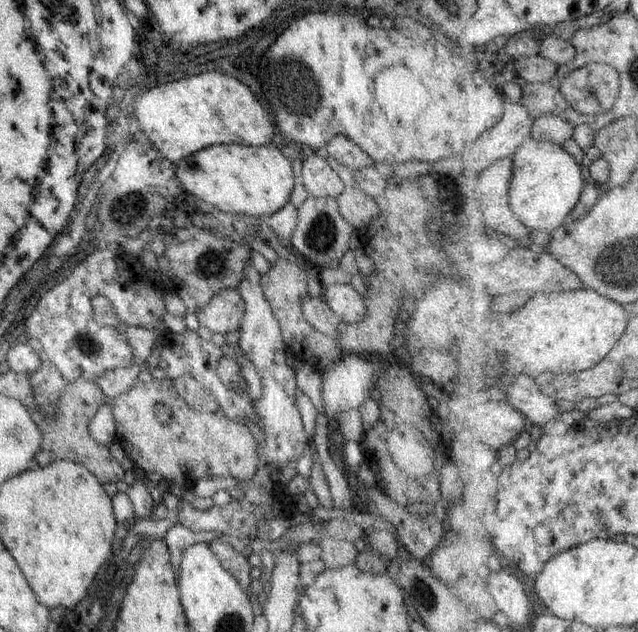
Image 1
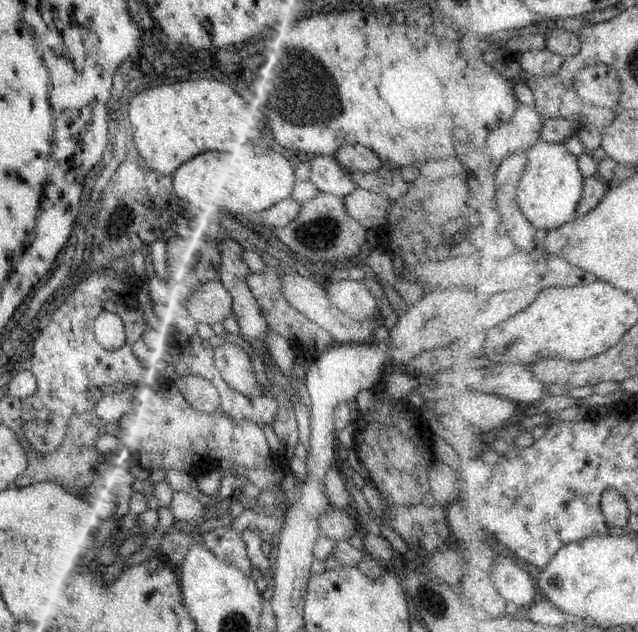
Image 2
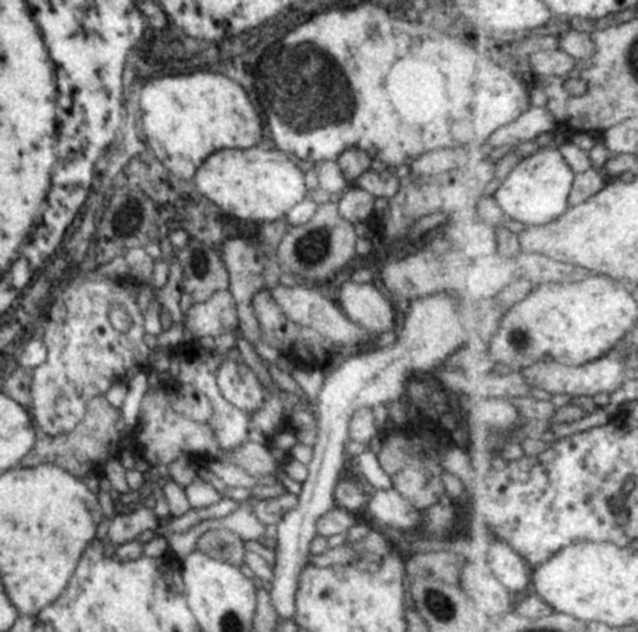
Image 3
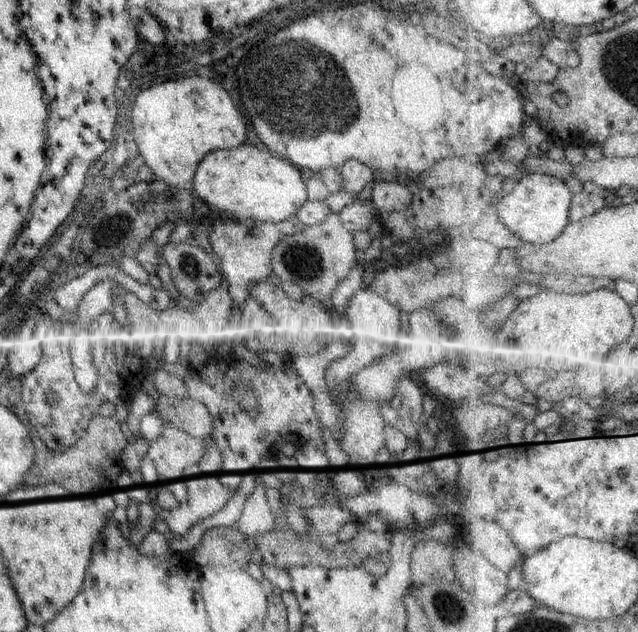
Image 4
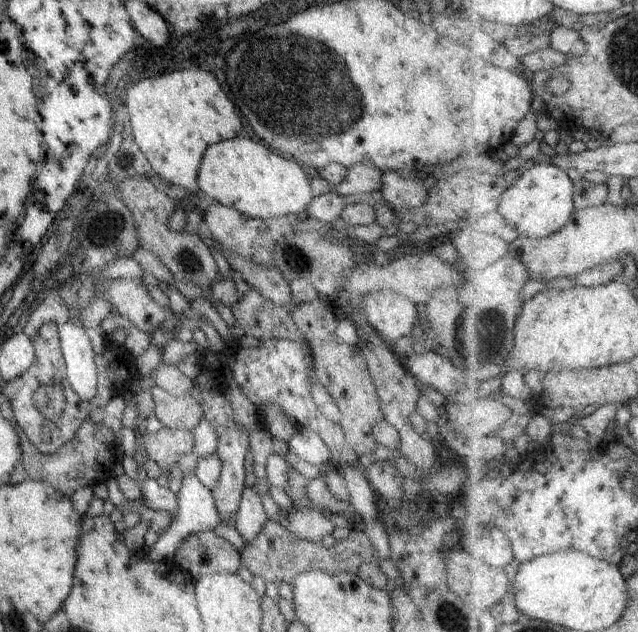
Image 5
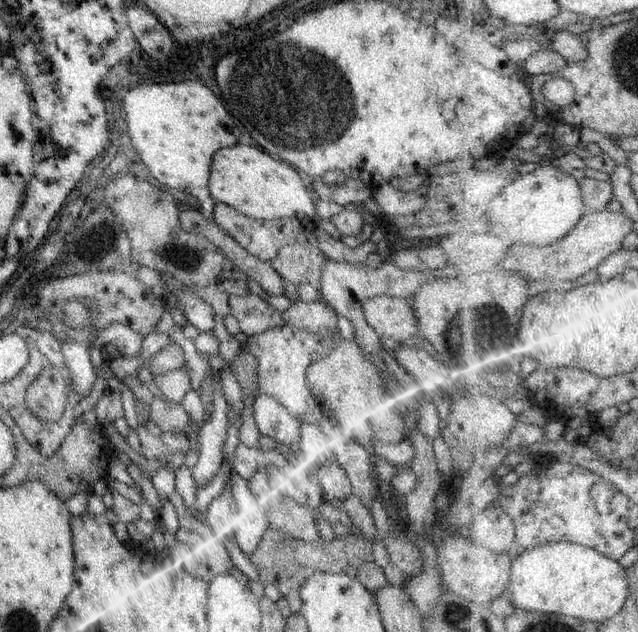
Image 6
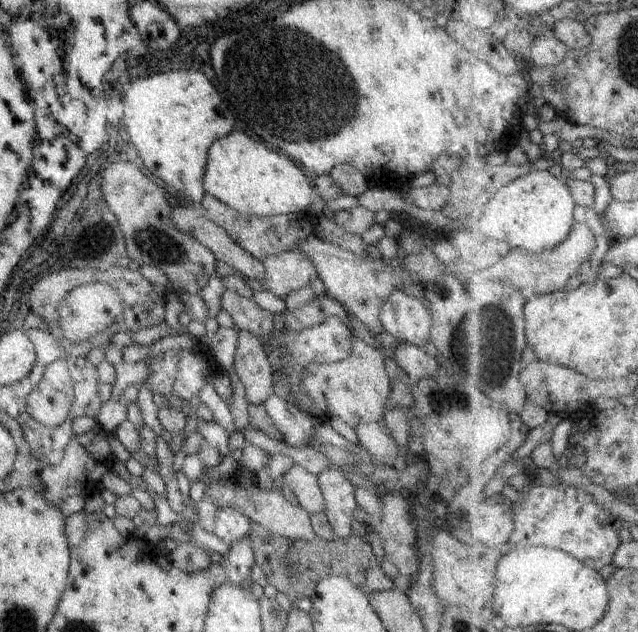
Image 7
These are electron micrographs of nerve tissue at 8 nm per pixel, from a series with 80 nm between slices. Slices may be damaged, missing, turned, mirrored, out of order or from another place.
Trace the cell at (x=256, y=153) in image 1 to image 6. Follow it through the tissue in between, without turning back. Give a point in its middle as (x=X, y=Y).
(x=249, y=180)

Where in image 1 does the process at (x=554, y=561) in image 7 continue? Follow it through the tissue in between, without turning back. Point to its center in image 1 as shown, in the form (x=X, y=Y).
(x=603, y=584)

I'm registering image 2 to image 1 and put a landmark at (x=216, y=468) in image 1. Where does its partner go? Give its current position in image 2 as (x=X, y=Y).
(x=222, y=459)

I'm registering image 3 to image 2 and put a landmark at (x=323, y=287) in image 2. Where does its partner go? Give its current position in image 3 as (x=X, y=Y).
(x=325, y=296)

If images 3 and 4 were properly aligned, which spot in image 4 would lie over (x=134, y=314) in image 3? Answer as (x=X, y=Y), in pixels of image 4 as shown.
(x=121, y=319)

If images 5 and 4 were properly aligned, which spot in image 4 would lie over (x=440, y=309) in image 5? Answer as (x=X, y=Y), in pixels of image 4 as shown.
(x=433, y=315)

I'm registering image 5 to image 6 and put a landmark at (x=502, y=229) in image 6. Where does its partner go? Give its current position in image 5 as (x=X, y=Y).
(x=503, y=229)

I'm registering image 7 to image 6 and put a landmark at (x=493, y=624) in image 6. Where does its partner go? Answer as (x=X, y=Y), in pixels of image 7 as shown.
(x=489, y=631)

